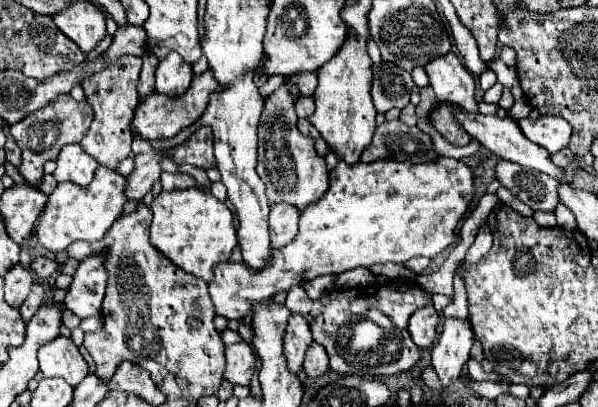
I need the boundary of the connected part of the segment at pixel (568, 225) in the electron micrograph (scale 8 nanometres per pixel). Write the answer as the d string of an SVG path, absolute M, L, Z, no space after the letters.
M558 205L558 209L554 213L556 213L556 219L558 219L558 227L562 227L566 231L576 229L576 221L574 221L574 215L572 215L570 209L566 209L564 205Z

